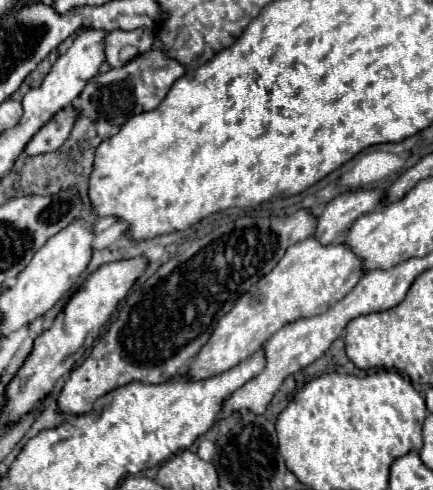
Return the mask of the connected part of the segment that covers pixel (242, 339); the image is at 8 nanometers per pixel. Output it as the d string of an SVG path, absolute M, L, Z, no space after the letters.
M310 236L290 246L274 270L260 278L218 322L210 340L204 344L184 374L192 380L202 380L226 372L228 368L252 356L252 352L268 342L284 324L326 312L358 284L362 274L362 258L342 242L324 246L314 236Z

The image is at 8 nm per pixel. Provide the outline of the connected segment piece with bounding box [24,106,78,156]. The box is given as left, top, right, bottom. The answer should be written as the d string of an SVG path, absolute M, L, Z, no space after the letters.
M70 106L62 112L58 112L44 128L40 128L40 132L26 144L24 154L26 156L36 156L36 154L46 154L46 152L56 152L64 140L68 138L72 126L76 124L78 116L76 110Z

